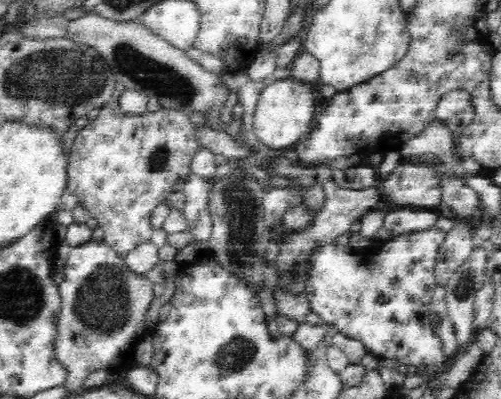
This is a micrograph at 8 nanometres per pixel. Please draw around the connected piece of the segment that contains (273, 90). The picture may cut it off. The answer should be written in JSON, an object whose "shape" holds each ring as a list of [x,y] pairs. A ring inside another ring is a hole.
{"shape":[[[288,77],[274,79],[260,93],[253,111],[253,126],[256,138],[271,149],[283,149],[294,146],[304,140],[313,124],[313,101],[318,90],[310,83]]]}

